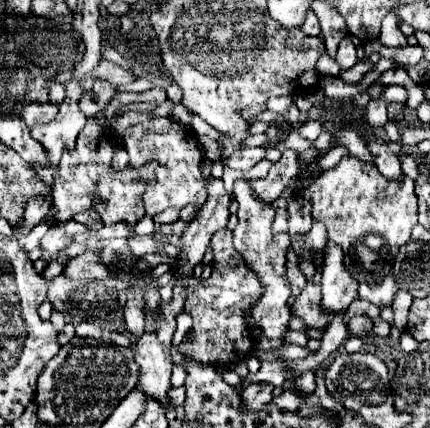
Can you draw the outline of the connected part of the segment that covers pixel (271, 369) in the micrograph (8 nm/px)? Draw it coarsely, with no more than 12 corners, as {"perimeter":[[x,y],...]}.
{"perimeter":[[260,361],[260,371],[242,377],[234,389],[252,383],[280,387],[284,371],[280,361]]}

